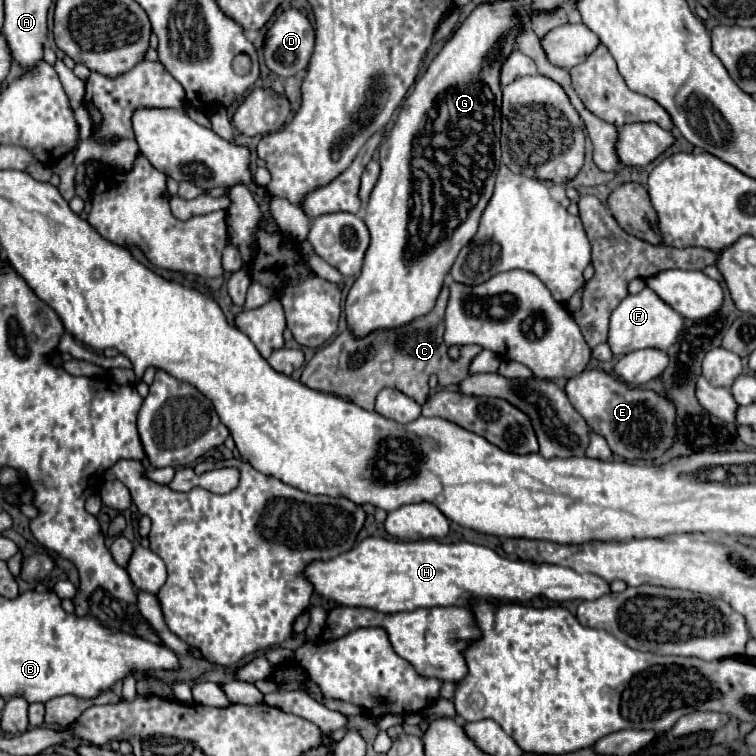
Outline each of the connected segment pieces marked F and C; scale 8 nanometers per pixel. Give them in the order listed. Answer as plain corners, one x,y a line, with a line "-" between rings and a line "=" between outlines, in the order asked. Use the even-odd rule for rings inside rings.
643,288
635,296
627,296
611,314
609,324
609,344
615,356
629,354
639,348
663,348
667,350
679,336
683,328
683,318
669,304
665,304
651,288
=
443,286
435,308
425,314
415,318
413,322
409,322
407,326
397,326
397,328
389,328
389,330
373,330
363,338
357,338
349,328
339,334
329,346
325,346
323,350
319,350
309,364
305,366
303,374
301,374
301,384
305,384
311,390
319,390
319,392
327,392
327,394
335,394
341,396
365,410
373,410
375,406
375,398
383,388
397,388
399,392
403,392
405,396
413,398
417,404
425,404
427,396
429,396
429,376
437,376
439,386
441,388
453,388
457,384
461,384
467,376
467,366
457,366
457,362
453,362
447,356
447,344
443,340
445,334
445,310
447,310
447,302
449,302
449,286
-
385,362
391,362
393,370
385,372

